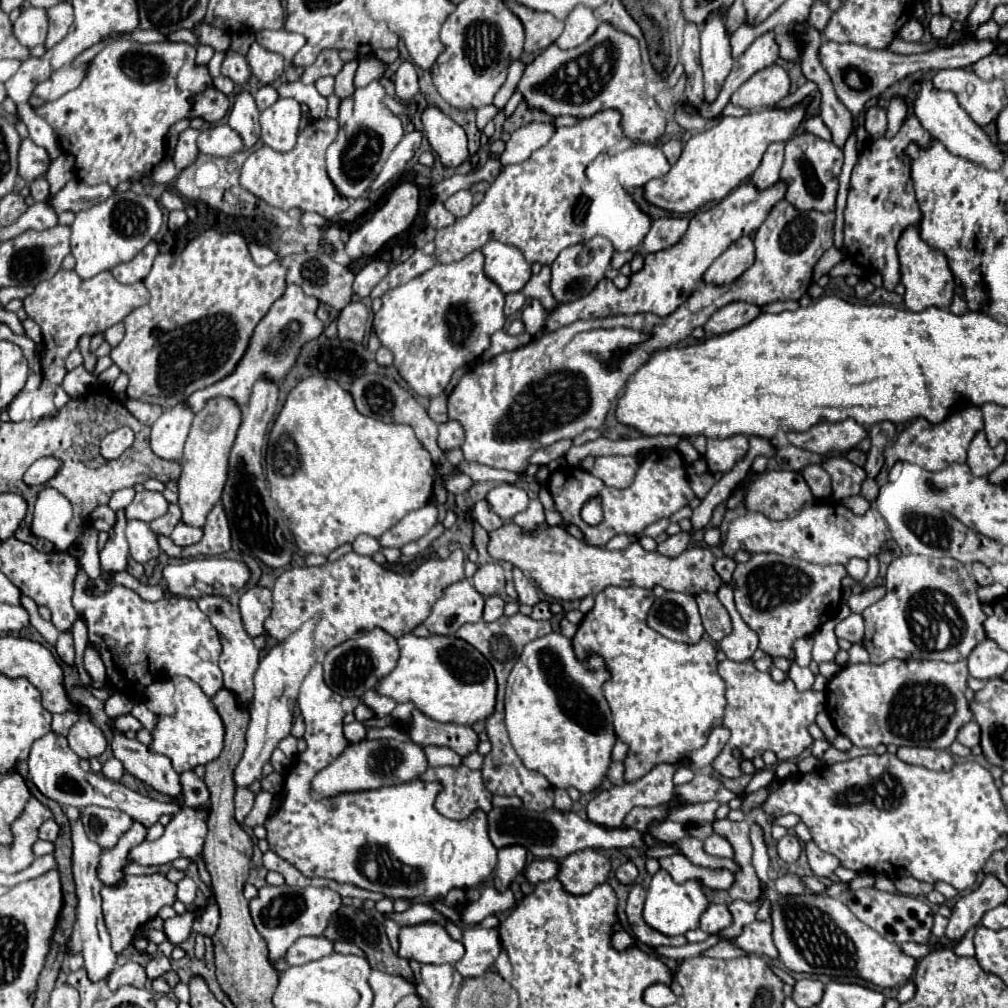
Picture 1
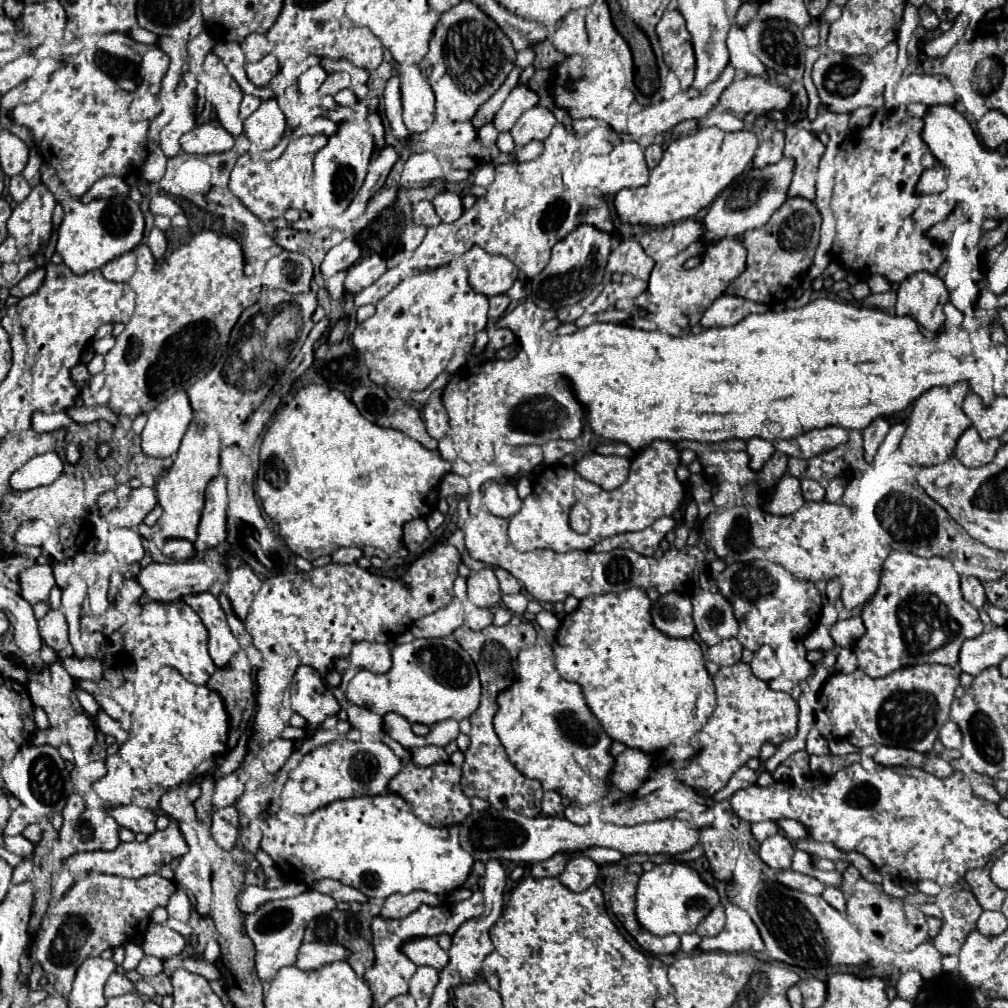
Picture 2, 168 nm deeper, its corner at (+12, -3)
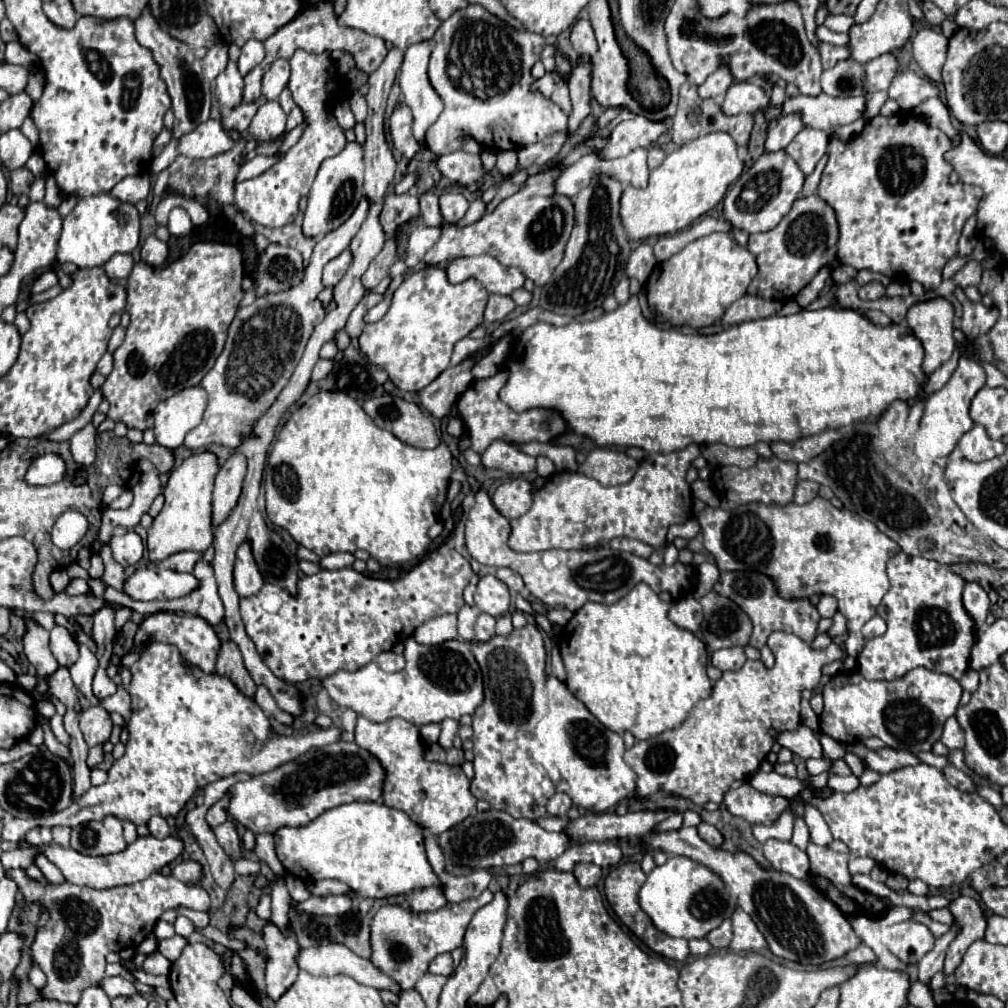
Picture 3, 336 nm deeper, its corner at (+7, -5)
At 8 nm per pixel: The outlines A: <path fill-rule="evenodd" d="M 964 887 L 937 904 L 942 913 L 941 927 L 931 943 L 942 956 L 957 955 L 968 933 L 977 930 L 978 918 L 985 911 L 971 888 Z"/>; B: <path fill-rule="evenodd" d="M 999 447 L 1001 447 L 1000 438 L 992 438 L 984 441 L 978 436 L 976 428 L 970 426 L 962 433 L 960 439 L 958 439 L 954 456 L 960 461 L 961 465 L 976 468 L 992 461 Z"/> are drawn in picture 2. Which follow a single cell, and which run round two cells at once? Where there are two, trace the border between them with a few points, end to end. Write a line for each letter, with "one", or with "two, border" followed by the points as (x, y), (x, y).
A: one
B: one

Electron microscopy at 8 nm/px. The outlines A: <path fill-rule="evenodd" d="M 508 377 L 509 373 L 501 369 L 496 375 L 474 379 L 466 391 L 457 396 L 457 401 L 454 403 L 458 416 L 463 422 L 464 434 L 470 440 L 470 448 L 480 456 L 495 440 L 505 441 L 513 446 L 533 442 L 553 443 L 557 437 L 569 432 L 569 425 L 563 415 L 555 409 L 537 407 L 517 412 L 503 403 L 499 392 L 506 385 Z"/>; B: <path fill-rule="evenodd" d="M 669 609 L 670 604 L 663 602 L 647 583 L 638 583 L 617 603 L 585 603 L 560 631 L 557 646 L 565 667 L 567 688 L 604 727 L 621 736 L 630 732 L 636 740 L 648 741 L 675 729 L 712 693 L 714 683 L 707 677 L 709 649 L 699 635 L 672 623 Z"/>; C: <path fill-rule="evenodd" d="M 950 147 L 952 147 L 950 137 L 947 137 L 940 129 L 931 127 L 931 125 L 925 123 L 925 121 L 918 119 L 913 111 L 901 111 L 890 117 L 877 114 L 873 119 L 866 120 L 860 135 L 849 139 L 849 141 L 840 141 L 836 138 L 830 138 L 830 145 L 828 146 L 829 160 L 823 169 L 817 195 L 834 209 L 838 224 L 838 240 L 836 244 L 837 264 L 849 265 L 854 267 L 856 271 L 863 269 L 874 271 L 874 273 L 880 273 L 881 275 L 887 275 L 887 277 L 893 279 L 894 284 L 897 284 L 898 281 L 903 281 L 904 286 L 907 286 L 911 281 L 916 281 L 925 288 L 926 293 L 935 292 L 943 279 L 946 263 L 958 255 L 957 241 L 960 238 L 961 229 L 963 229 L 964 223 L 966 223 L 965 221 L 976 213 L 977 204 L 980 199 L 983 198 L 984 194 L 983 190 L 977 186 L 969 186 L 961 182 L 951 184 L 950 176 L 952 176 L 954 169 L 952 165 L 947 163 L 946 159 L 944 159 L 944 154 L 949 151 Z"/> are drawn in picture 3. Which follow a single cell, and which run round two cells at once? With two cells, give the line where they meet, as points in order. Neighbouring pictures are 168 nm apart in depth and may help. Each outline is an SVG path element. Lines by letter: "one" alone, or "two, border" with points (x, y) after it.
A: one
B: one
C: one

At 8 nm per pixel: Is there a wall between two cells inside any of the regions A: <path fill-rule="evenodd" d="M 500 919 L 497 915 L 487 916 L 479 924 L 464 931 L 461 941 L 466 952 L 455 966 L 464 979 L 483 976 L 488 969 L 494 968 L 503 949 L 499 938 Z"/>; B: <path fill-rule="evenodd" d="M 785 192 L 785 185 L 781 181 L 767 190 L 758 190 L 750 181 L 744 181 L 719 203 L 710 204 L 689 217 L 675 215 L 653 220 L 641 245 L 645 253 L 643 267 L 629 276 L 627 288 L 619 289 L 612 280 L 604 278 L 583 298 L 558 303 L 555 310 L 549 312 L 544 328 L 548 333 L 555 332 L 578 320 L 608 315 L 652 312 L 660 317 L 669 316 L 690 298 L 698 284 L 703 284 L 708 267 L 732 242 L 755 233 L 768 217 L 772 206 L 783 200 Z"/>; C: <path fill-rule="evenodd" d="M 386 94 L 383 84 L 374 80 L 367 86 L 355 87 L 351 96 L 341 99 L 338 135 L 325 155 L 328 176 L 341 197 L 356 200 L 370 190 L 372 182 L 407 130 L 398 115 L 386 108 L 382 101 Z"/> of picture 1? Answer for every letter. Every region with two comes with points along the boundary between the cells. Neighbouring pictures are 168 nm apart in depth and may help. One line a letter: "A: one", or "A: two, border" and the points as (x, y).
A: one
B: two, border (690, 216), (685, 231), (674, 244), (655, 252), (645, 253)
C: one

